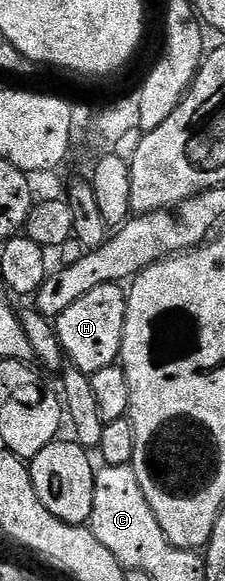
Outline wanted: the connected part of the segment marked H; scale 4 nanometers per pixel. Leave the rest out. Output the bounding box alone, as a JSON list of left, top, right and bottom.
[54,284,127,377]

